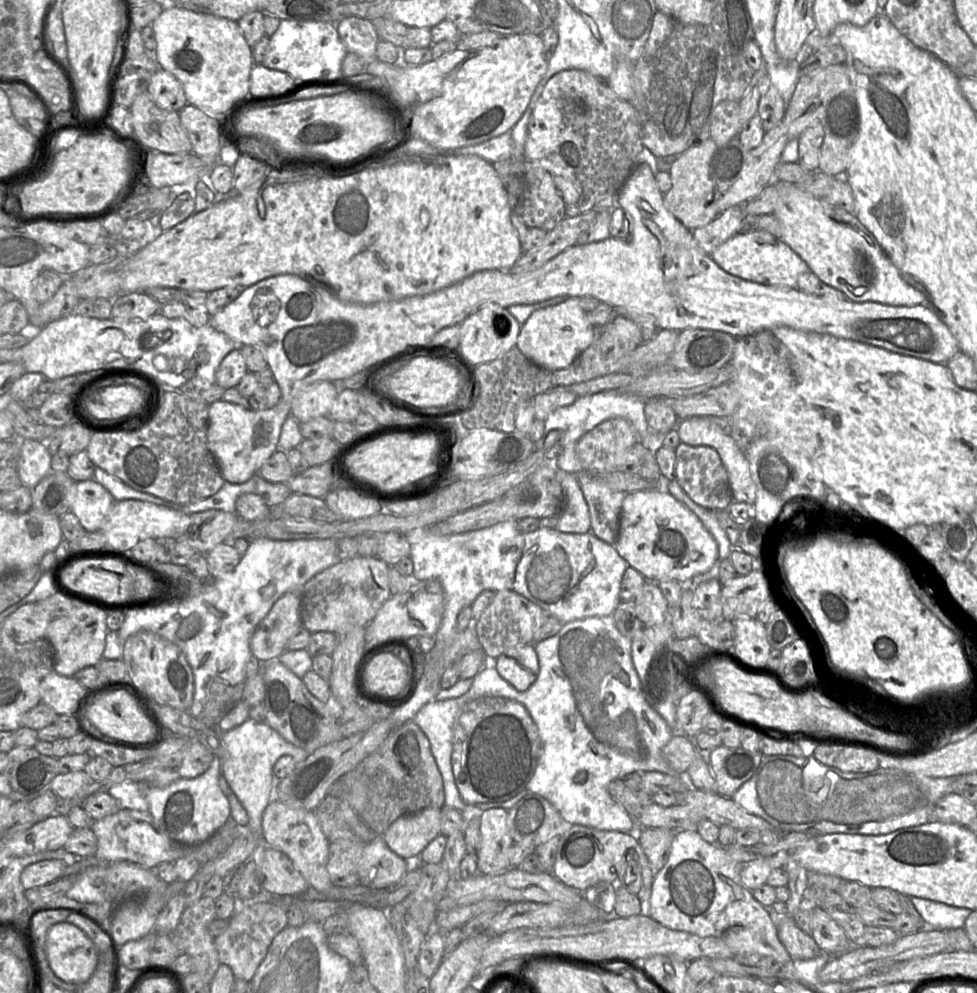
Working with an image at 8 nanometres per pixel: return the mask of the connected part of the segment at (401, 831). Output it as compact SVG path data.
M426 808L399 817L382 835L387 846L409 863L409 870L421 866L420 853L441 834L441 809Z

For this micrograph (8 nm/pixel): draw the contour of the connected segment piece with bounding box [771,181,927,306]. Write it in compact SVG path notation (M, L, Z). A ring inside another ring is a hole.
M782 181L771 183L775 184L779 194L773 214L781 225L780 239L807 264L809 270L822 282L841 291L847 299L853 302L876 302L890 306L914 306L927 302L926 294L904 280L898 268L855 215L798 189L794 183Z

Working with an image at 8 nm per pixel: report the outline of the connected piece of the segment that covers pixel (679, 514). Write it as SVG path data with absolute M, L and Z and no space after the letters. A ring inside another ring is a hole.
M640 490L626 495L614 547L630 567L653 582L686 582L708 571L718 557L717 543L701 520L667 491L659 490Z

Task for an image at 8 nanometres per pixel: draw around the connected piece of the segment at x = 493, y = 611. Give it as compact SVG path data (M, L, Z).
M510 590L495 592L488 607L476 622L475 631L481 649L489 660L495 660L509 648L534 643L535 633L546 621L547 613L537 604Z

